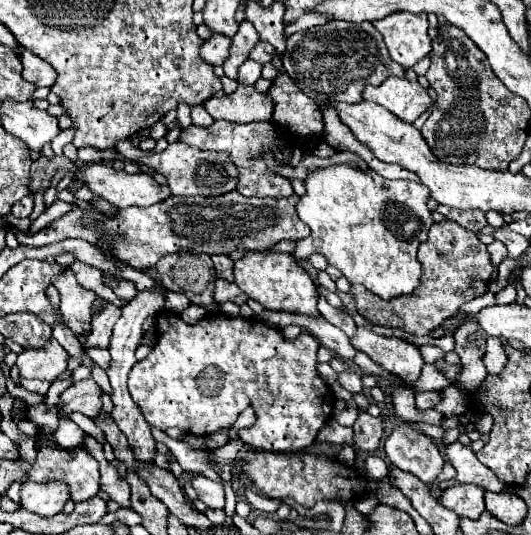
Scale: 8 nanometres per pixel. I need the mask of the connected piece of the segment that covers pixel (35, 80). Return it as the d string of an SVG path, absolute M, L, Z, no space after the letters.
M23 50L21 62L23 62L23 78L27 82L35 84L37 88L53 86L53 82L57 78L57 72L45 60L41 60L39 56L35 56L29 50Z

